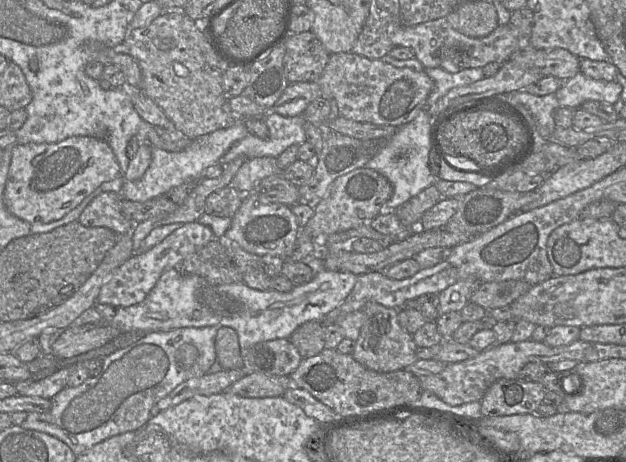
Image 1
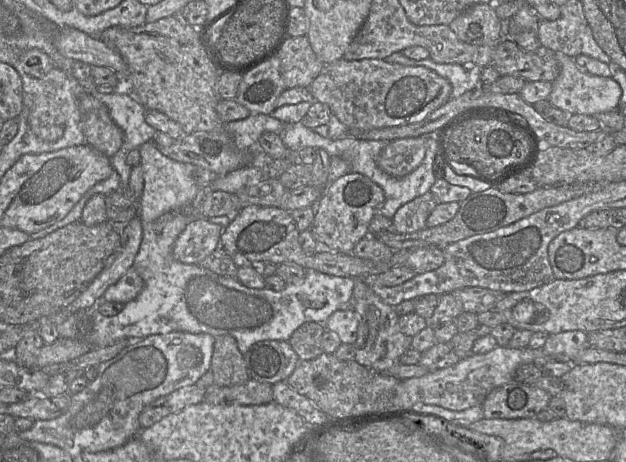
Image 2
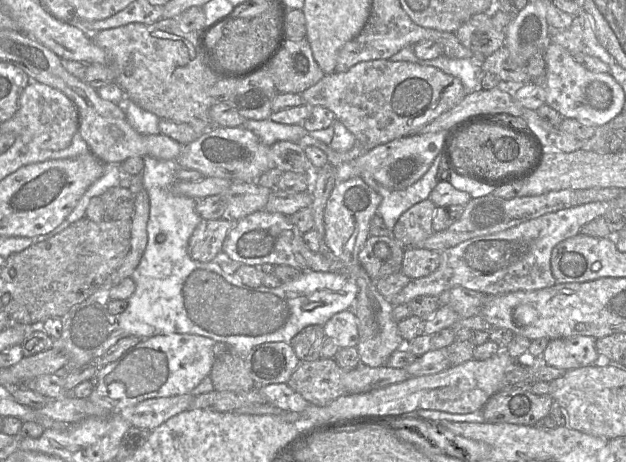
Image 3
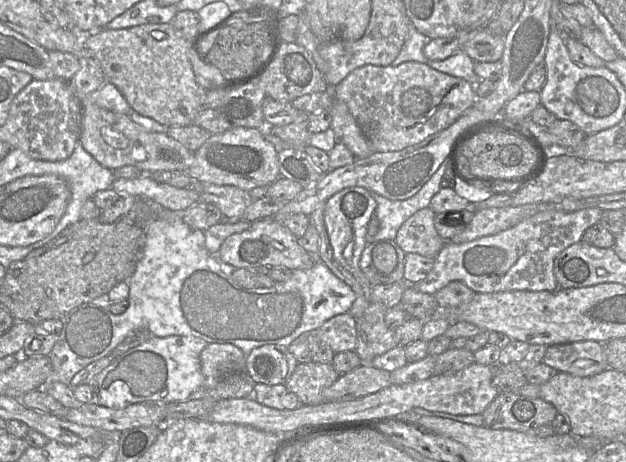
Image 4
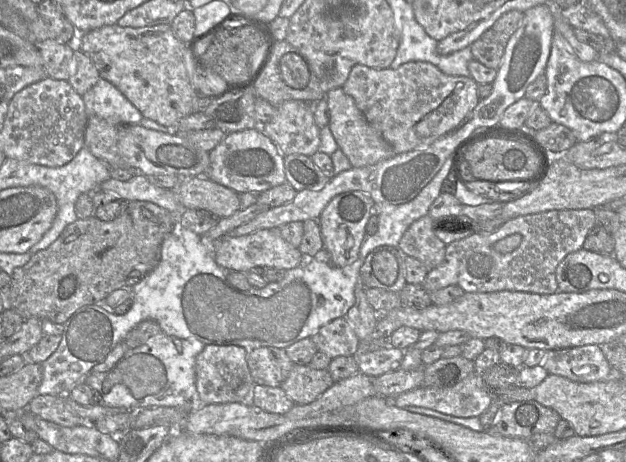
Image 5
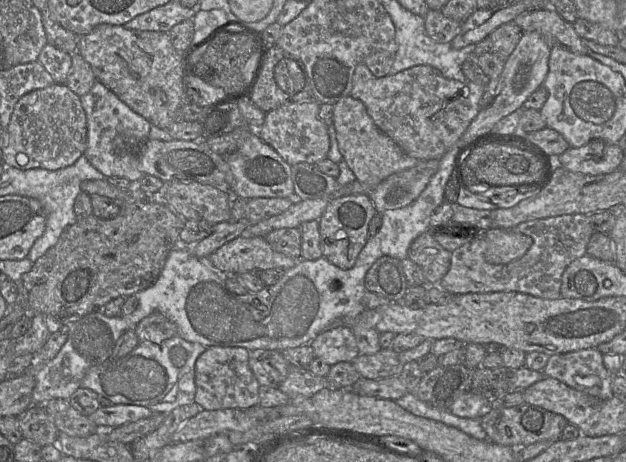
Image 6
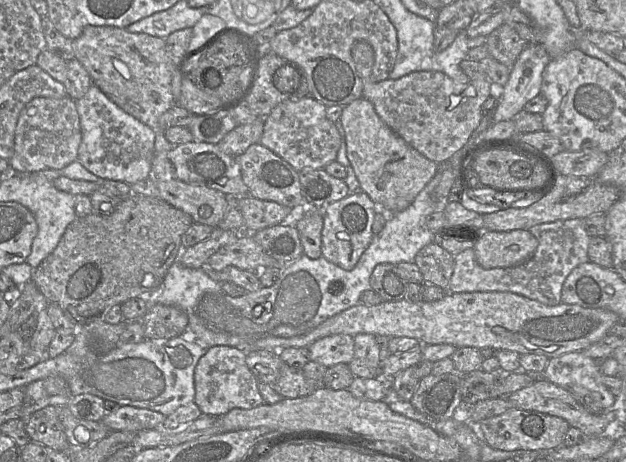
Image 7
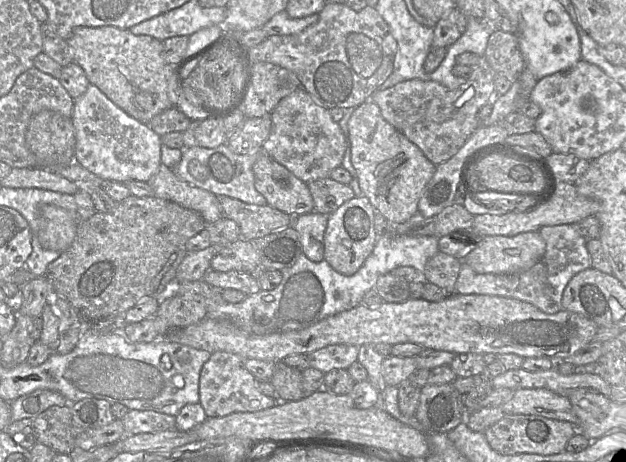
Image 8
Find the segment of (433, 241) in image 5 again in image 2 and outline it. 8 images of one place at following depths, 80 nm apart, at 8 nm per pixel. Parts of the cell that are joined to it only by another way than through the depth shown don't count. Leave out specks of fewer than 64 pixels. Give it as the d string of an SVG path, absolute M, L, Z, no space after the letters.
M431 191L405 203L392 219L396 232L406 234L426 228L427 218L436 206L437 200Z

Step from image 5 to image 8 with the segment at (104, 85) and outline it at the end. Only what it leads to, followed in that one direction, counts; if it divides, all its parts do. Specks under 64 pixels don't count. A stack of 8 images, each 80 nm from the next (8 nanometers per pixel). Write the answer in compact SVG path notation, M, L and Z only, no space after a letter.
M89 84L85 93L75 99L72 122L76 134L74 162L102 180L148 182L161 166L161 136L116 106L97 86Z

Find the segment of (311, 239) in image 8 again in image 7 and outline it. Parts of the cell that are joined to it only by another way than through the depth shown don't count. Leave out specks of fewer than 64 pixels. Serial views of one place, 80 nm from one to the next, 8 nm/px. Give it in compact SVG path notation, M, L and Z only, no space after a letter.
M307 211L304 217L299 219L292 217L284 223L292 223L298 230L303 254L311 259L318 259L322 256L323 222L322 211Z

